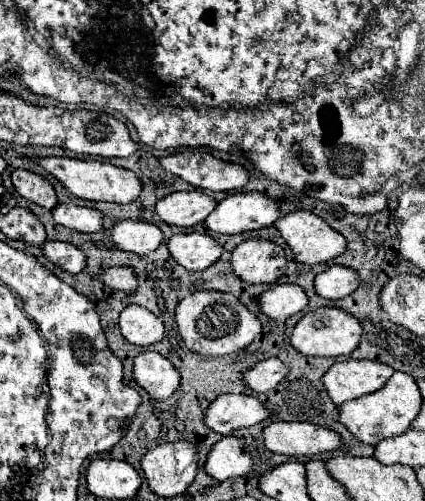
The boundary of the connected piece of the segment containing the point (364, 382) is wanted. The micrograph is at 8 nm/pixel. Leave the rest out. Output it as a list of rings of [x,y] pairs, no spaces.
[[[337,361],[333,363],[327,373],[321,377],[331,401],[339,407],[345,401],[355,397],[369,395],[381,389],[387,379],[393,375],[393,369],[379,363],[379,361]]]

